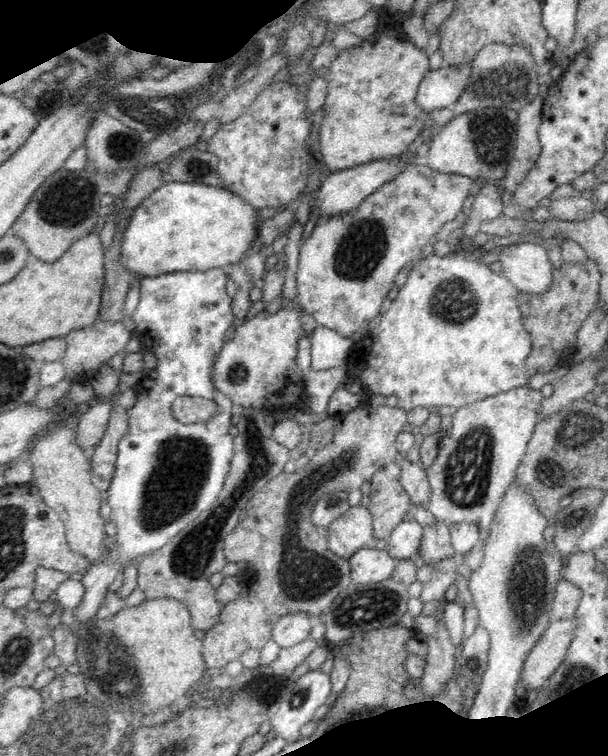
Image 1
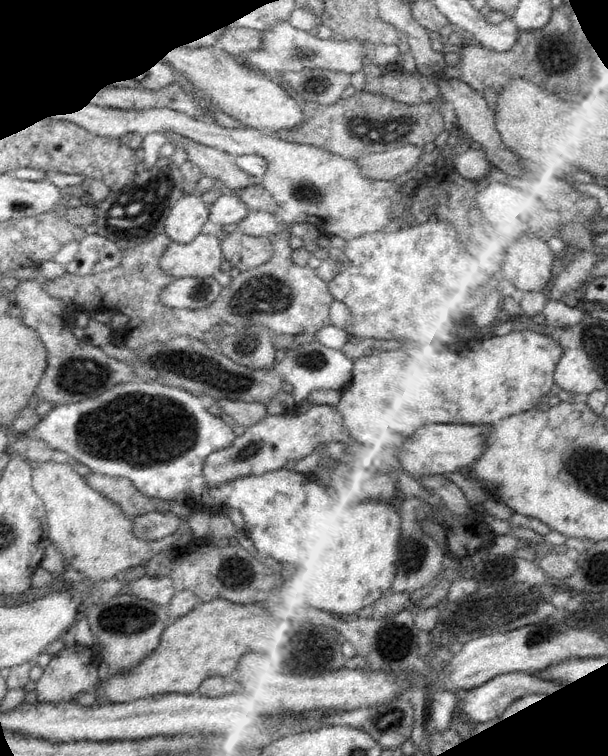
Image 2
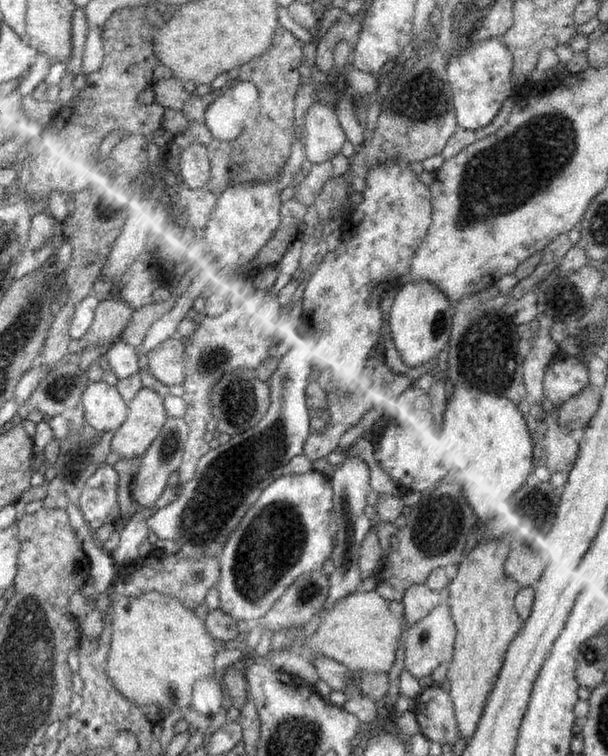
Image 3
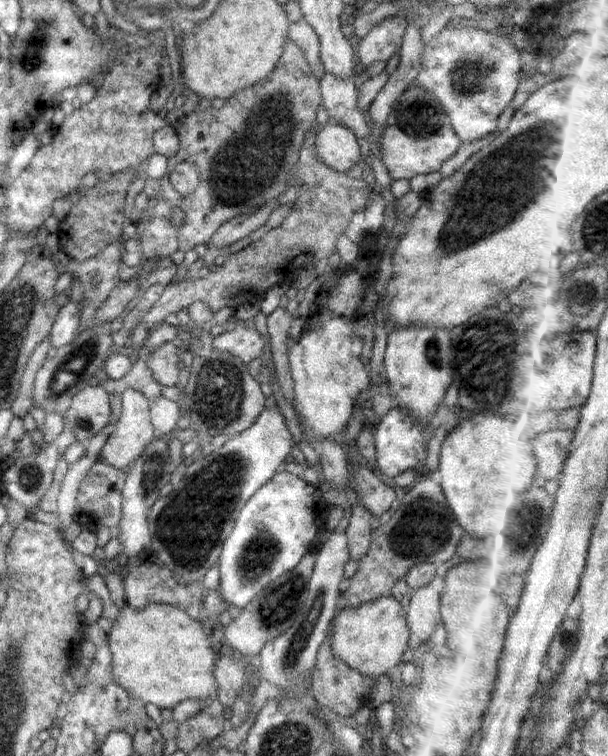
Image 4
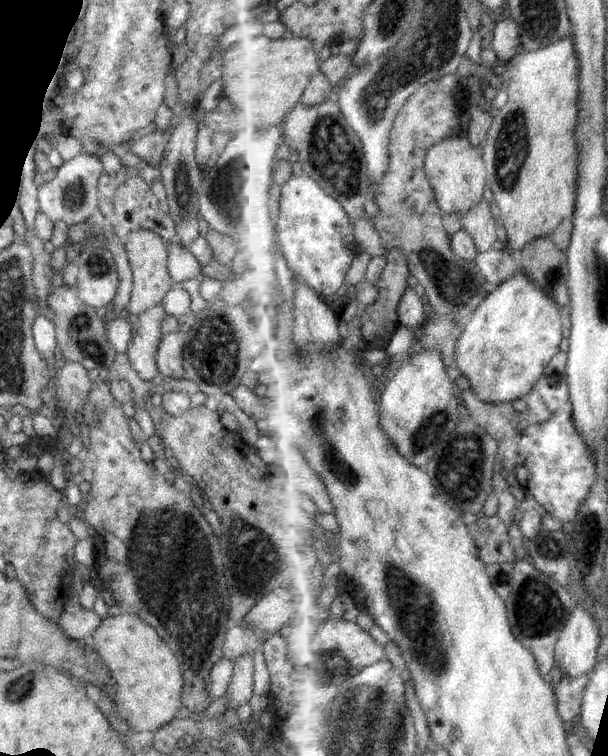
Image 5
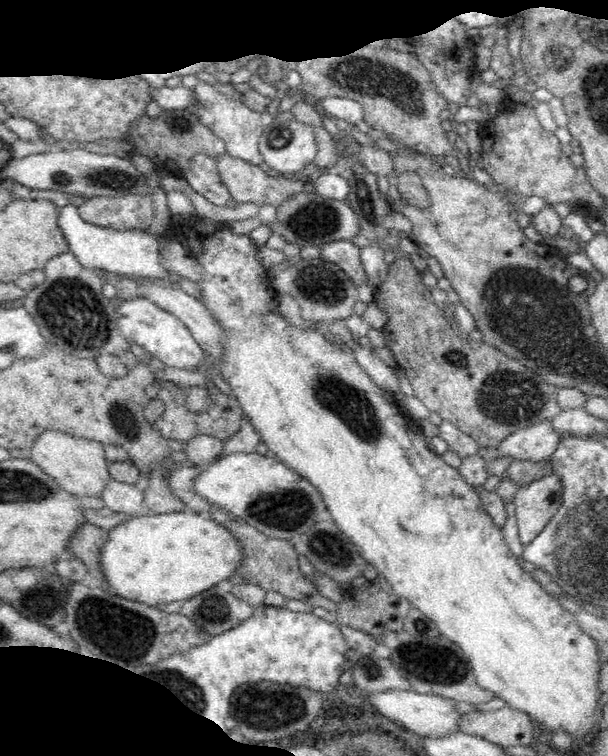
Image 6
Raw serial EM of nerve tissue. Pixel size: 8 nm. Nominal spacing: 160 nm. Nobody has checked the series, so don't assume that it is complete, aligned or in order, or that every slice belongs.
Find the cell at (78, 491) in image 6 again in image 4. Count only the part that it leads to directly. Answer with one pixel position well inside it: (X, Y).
(372, 639)

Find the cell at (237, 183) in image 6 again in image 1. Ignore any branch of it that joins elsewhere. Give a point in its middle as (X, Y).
(352, 530)

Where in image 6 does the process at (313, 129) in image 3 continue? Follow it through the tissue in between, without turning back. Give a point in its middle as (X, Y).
(536, 443)

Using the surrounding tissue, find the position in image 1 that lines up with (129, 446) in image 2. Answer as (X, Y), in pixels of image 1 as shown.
(156, 484)

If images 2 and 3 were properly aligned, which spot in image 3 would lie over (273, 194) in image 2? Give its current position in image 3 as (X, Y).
(128, 315)

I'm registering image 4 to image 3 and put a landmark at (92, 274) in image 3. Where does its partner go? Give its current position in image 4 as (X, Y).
(85, 276)

